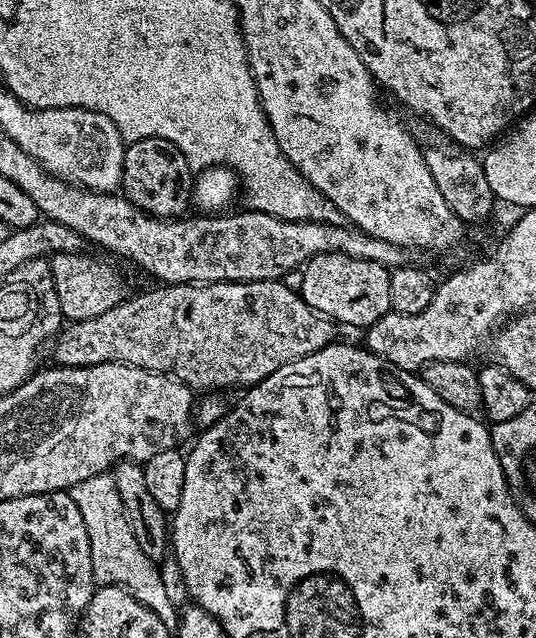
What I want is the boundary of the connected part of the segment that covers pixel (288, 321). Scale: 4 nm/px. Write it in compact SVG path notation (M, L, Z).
M263 280L262 282L230 282L229 284L166 284L156 286L153 292L144 292L141 296L129 295L127 298L115 304L106 314L98 314L98 318L86 318L69 323L61 327L54 343L51 345L52 356L57 365L61 368L81 368L82 366L94 366L95 364L129 364L145 368L151 372L162 372L166 376L173 376L193 390L222 390L220 388L240 388L247 390L253 384L262 382L274 370L294 362L298 358L306 358L306 354L314 354L314 350L322 350L326 345L337 339L337 325L315 308L311 308L301 298L299 291L288 289L283 280Z

